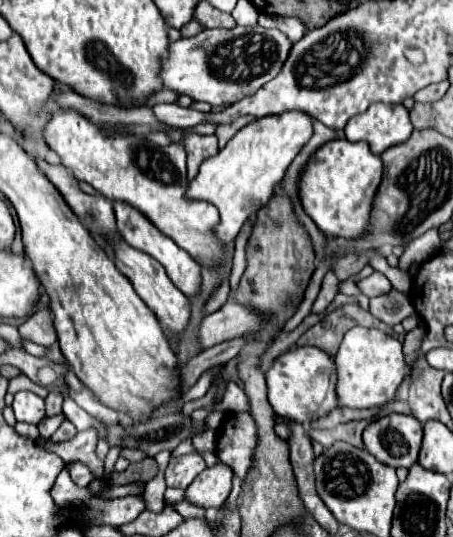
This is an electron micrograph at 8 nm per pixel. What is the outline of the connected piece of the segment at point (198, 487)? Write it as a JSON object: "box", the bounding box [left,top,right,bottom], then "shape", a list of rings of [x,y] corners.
{"box":[186,462,232,508],"shape":[[[224,462],[208,466],[186,488],[186,500],[202,508],[220,508],[232,490],[232,468]]]}

